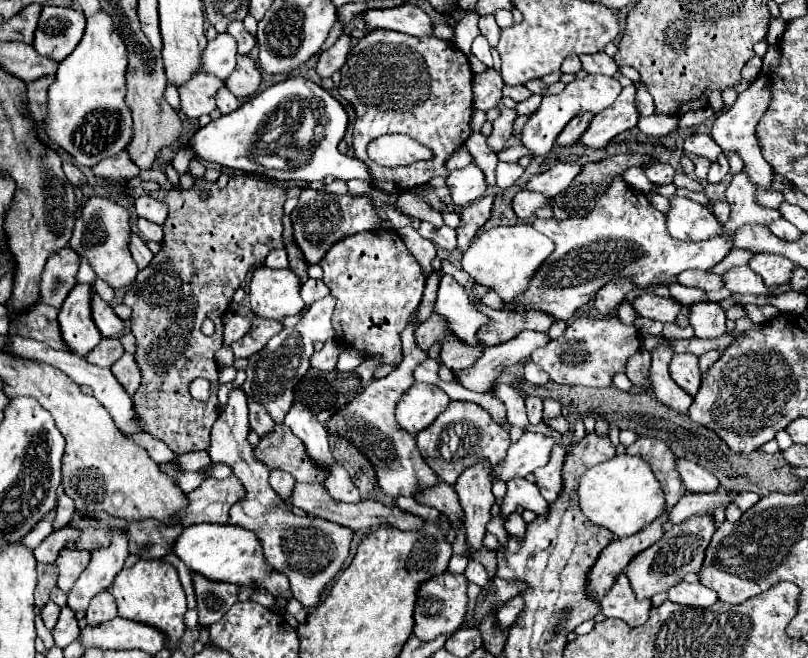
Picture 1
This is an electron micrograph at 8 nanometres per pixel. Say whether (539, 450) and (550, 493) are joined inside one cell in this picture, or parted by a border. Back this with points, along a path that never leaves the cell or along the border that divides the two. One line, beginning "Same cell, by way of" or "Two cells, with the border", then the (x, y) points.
Two cells, with the border (533, 473), (537, 468), (542, 468), (545, 464), (547, 464), (547, 462), (549, 462), (551, 450), (558, 444)

